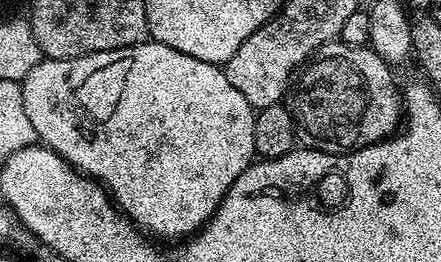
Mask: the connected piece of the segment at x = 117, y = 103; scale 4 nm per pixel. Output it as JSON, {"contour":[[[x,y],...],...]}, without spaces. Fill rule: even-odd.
{"contour":[[[153,39],[141,41],[139,45],[125,45],[112,51],[100,51],[68,59],[42,59],[28,71],[28,75],[20,84],[24,110],[29,122],[32,123],[37,140],[53,153],[63,157],[73,169],[99,181],[106,188],[106,192],[114,198],[114,204],[134,222],[135,226],[155,238],[167,237],[168,240],[174,241],[177,237],[186,239],[197,233],[207,219],[218,210],[224,195],[228,195],[228,187],[232,187],[232,183],[236,183],[236,179],[244,175],[244,171],[256,157],[252,139],[256,111],[248,103],[248,99],[244,99],[244,95],[240,95],[240,91],[236,91],[236,87],[228,83],[225,68],[208,63],[204,59],[192,59],[192,55],[184,55]]]}

